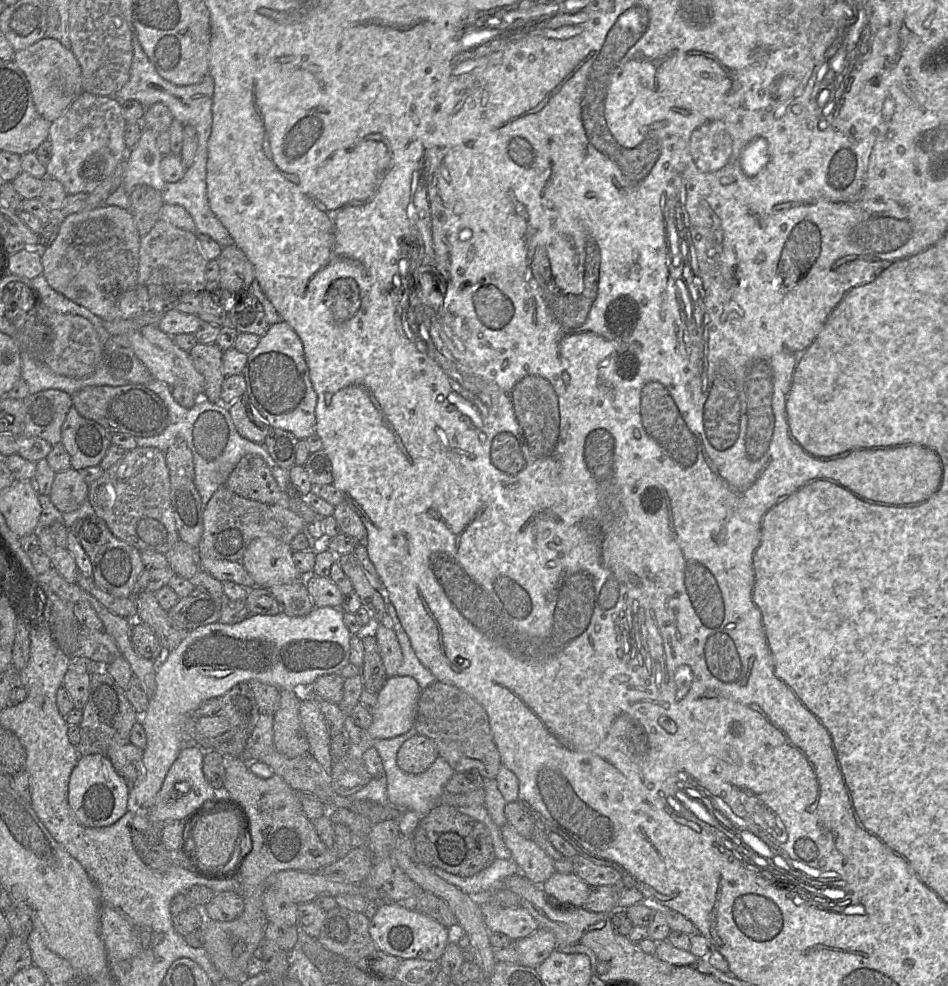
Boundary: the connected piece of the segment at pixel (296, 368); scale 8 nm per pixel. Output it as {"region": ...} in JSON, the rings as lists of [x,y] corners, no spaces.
{"region":[[[282,321],[270,325],[258,346],[247,355],[243,370],[246,395],[258,416],[271,428],[290,431],[298,440],[316,433],[317,394],[305,361],[302,341],[291,326]]]}

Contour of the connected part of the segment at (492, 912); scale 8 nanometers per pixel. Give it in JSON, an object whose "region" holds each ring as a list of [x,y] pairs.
{"region":[[[486,902],[480,904],[480,909],[485,925],[491,933],[504,933],[513,941],[525,938],[540,928],[536,919],[521,906],[503,908]]]}

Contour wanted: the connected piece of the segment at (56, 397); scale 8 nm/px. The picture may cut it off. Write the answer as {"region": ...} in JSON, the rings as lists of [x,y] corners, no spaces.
{"region":[[[56,389],[29,394],[23,399],[25,421],[21,435],[39,437],[52,446],[61,442],[61,429],[72,405],[71,395]]]}

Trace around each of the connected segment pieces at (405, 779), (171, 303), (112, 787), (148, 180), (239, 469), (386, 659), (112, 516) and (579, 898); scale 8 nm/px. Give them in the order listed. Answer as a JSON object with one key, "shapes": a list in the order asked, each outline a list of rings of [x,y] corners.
{"shapes":[[[[412,727],[406,733],[394,738],[370,741],[370,745],[377,750],[382,760],[387,778],[388,803],[398,810],[414,811],[419,815],[425,815],[440,803],[441,797],[445,793],[445,786],[455,771],[441,756],[438,756],[434,763],[423,773],[408,774],[402,771],[397,765],[398,750],[406,740],[417,734],[417,730]]],[[[158,219],[152,229],[140,237],[136,294],[139,311],[165,313],[177,307],[181,297],[189,292],[206,290],[205,269],[208,260],[198,243],[198,234],[178,228]]],[[[105,754],[79,757],[68,785],[68,803],[80,824],[86,827],[106,827],[118,821],[129,809],[130,785],[113,767]]],[[[144,128],[138,143],[128,151],[121,185],[127,193],[140,184],[163,190],[166,183],[160,170],[163,155],[156,144],[158,135],[153,130]]],[[[254,454],[241,458],[225,487],[246,499],[286,506],[303,519],[305,528],[307,524],[323,519],[295,489],[291,493],[282,491],[266,462]]],[[[387,614],[384,622],[374,623],[372,632],[376,637],[387,677],[396,676],[402,663],[402,651],[396,633],[387,621]]],[[[136,447],[89,485],[88,500],[114,536],[139,550],[161,554],[179,540],[171,501],[170,472],[165,452],[153,447]]],[[[556,871],[541,887],[549,898],[570,902],[575,907],[583,907],[590,894],[590,886],[573,872]]]]}

